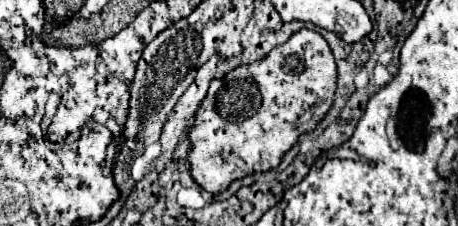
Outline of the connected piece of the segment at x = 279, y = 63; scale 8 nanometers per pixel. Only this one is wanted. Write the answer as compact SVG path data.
M302 28L260 62L240 66L228 72L222 80L212 80L208 94L194 116L196 124L190 132L192 150L188 160L192 166L192 178L204 190L218 194L226 190L236 178L244 178L252 172L268 172L272 168L278 168L282 156L298 142L298 136L312 132L328 114L334 100L336 78L338 68L326 40L318 32Z

